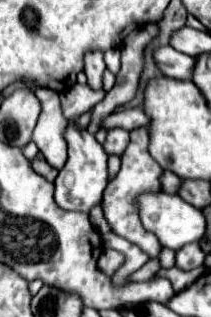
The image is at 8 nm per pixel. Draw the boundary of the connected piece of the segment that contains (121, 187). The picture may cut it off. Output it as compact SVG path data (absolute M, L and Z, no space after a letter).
M137 127L131 131L131 141L121 157L121 169L115 175L115 179L109 181L109 185L103 193L103 201L101 201L105 219L111 227L111 231L125 237L127 241L139 245L149 257L159 257L161 243L157 241L157 237L153 233L149 233L141 225L141 219L137 213L137 197L143 193L159 193L161 191L161 175L163 175L161 165L157 165L157 161L149 155L149 129Z

